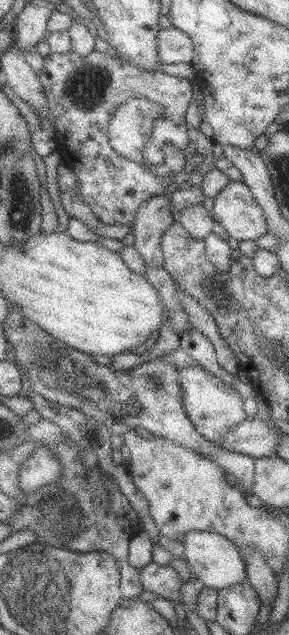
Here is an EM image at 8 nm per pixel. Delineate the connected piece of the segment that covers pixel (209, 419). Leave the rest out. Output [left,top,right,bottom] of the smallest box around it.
[178,365,248,448]

